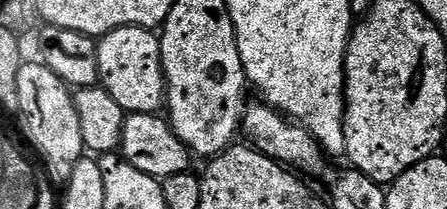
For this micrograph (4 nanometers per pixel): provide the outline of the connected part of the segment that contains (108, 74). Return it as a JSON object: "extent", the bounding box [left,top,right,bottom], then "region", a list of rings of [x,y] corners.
{"extent":[97,25,167,114],"region":[[[128,25],[111,31],[97,41],[100,88],[105,89],[123,107],[126,114],[160,114],[167,101],[165,72],[161,62],[161,38],[154,30]]]}

